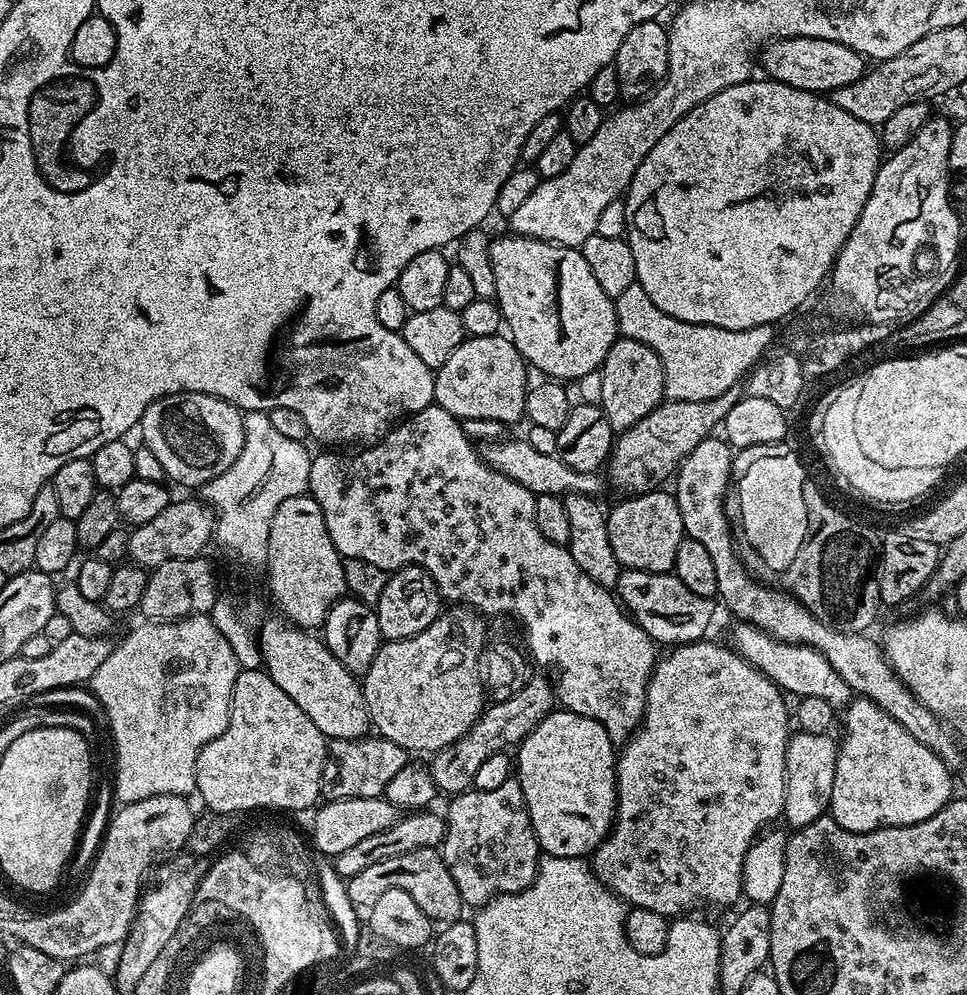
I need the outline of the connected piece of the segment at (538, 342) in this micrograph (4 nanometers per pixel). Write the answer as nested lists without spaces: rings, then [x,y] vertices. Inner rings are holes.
[[[507,234],[488,245],[490,266],[494,268],[495,301],[500,305],[503,327],[512,344],[533,369],[545,372],[556,382],[580,380],[597,371],[604,363],[610,346],[618,338],[616,305],[598,286],[580,248],[563,248],[529,236]]]

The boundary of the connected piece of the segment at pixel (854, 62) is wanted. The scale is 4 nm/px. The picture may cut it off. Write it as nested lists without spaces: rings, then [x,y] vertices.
[[[786,38],[777,40],[765,47],[762,52],[762,64],[771,79],[779,84],[794,86],[798,90],[806,90],[817,94],[831,94],[838,86],[850,86],[850,82],[863,76],[866,71],[865,57],[860,53],[842,46],[838,42],[830,42],[826,38]]]

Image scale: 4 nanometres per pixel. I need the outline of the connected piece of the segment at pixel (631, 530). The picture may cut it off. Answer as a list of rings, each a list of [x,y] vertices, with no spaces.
[[[647,490],[629,495],[613,512],[607,513],[608,544],[614,550],[614,558],[624,568],[646,570],[647,572],[672,572],[674,554],[684,539],[682,514],[671,491]]]

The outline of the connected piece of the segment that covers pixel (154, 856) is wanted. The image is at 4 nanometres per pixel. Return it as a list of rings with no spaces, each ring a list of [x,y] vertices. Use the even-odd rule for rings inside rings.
[[[155,796],[117,807],[104,832],[100,853],[88,872],[84,889],[69,904],[53,912],[10,921],[8,932],[16,939],[15,943],[42,950],[42,954],[50,954],[50,958],[61,962],[80,962],[99,948],[123,944],[132,929],[148,867],[155,860],[163,861],[169,854],[179,853],[183,849],[180,847],[192,836],[196,820],[188,803],[183,796]]]

